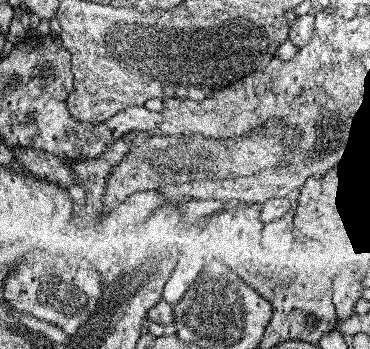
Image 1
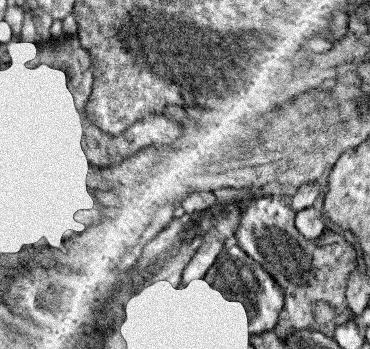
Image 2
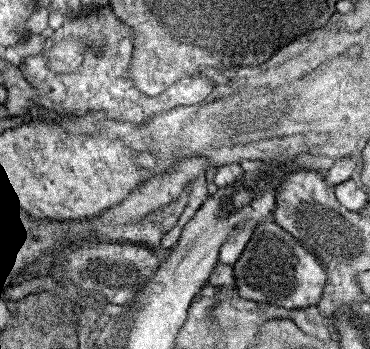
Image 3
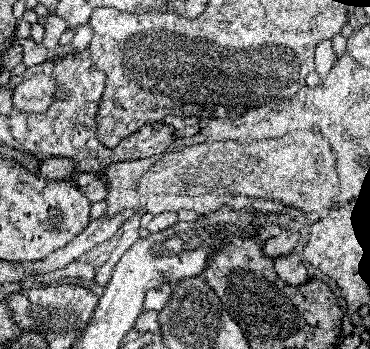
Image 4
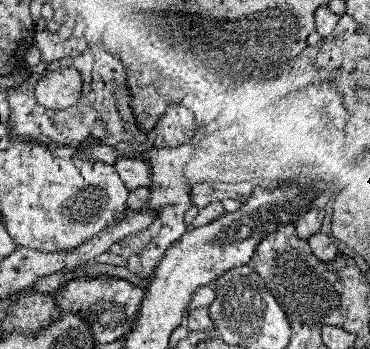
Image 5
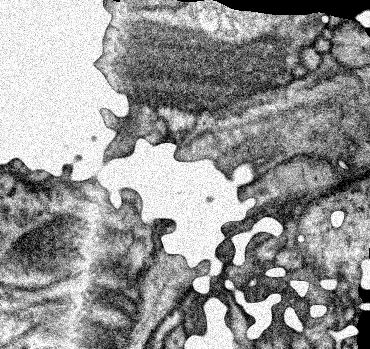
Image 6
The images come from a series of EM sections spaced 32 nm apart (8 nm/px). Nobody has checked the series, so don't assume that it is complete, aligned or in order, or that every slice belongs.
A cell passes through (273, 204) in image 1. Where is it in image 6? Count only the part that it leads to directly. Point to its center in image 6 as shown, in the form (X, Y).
(265, 254)

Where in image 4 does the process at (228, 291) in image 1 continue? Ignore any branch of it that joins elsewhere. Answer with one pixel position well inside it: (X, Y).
(206, 333)

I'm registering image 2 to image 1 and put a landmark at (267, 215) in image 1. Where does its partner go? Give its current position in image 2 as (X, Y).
(301, 201)

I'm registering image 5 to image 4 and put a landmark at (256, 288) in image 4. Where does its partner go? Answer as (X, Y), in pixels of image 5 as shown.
(294, 266)

